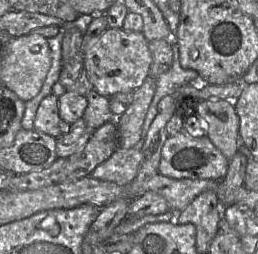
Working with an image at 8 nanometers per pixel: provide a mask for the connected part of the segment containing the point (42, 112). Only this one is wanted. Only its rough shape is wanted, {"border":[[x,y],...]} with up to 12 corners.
{"border":[[59,97],[40,103],[34,129],[58,138],[71,131],[59,116]]}

